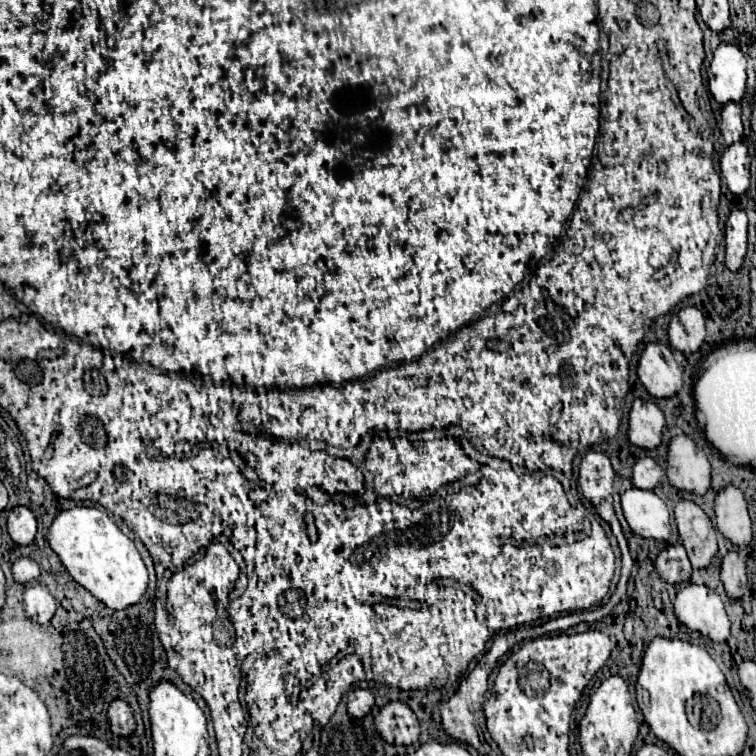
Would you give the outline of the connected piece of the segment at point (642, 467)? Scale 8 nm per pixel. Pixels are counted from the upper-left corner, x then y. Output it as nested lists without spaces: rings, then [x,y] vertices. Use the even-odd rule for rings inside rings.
[[[643,456],[635,462],[633,466],[633,486],[637,488],[643,488],[643,490],[653,490],[659,480],[663,476],[663,470],[659,468],[659,464],[649,458],[649,456]]]

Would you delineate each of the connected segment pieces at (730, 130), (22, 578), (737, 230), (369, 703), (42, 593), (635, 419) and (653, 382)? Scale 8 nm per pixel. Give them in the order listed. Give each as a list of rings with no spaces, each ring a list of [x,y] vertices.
[[[737,102],[723,104],[721,110],[721,134],[727,144],[741,140],[743,134],[743,124],[741,124],[741,106]]]
[[[21,556],[13,562],[13,576],[15,576],[15,582],[19,584],[31,584],[39,578],[39,566],[33,558],[29,556]]]
[[[731,210],[725,224],[725,266],[737,272],[743,264],[747,250],[747,214],[743,210]]]
[[[351,690],[347,694],[347,710],[353,718],[363,718],[371,712],[373,708],[373,694],[369,690]]]
[[[35,584],[35,586],[27,586],[25,588],[25,598],[23,598],[23,604],[25,604],[25,614],[31,622],[37,622],[37,624],[47,624],[55,610],[57,610],[57,604],[55,604],[55,598],[51,596],[51,592],[41,586],[41,584]]]
[[[641,398],[633,402],[633,408],[629,412],[629,432],[627,432],[631,444],[645,450],[655,450],[661,444],[663,426],[665,426],[665,416],[655,402]]]
[[[659,342],[647,344],[641,352],[637,376],[647,388],[647,392],[655,398],[671,398],[683,386],[681,368],[673,358],[671,348]]]

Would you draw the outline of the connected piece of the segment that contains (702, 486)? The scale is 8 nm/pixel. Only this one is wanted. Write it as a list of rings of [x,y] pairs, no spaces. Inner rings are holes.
[[[687,434],[673,436],[667,450],[667,478],[685,492],[705,494],[711,486],[711,464]]]

